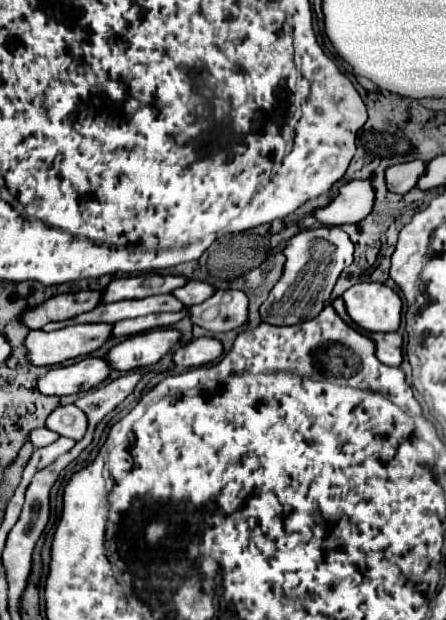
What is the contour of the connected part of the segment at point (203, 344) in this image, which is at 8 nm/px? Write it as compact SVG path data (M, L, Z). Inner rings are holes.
M196 338L174 348L174 364L182 368L200 368L216 362L224 354L224 346L216 338Z

